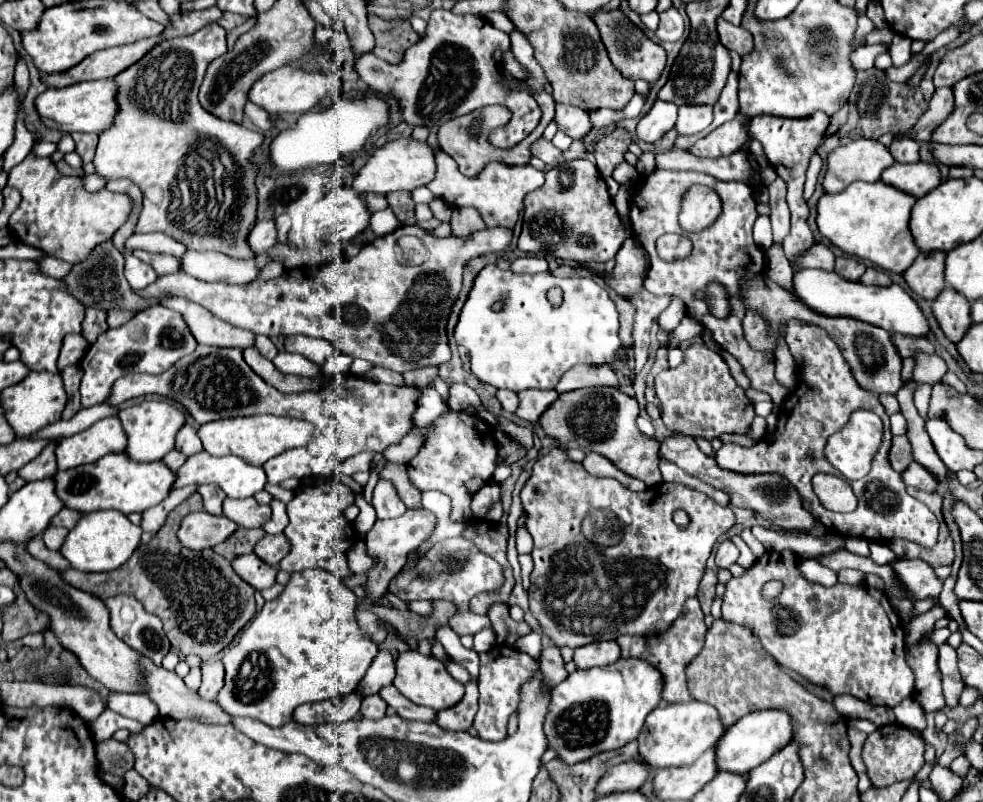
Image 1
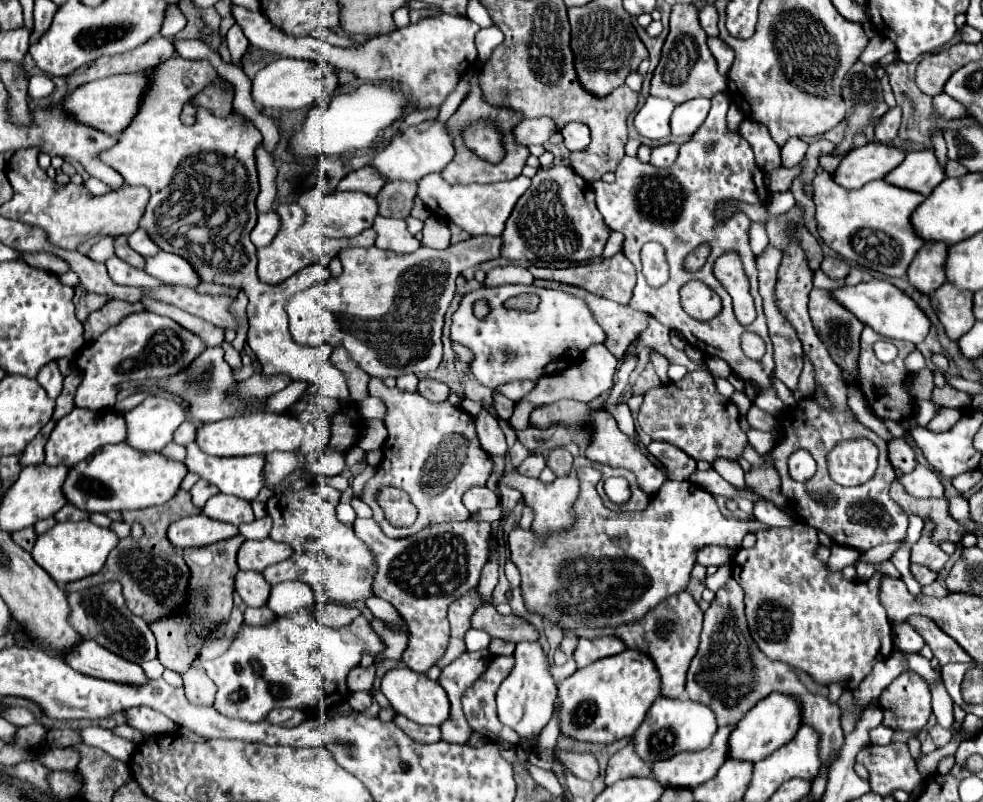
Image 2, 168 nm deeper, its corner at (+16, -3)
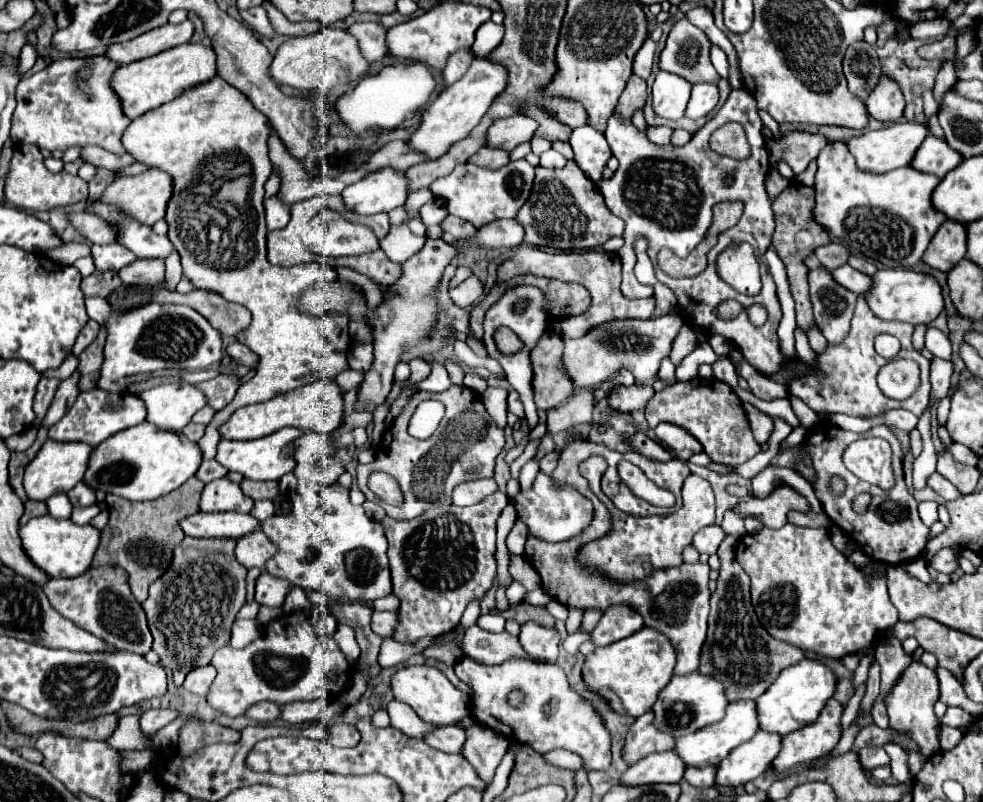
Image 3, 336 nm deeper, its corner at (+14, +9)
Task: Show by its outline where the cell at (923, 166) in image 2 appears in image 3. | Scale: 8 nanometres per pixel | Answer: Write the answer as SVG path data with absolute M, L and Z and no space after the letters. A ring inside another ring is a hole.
M928 135L926 141L920 145L920 149L912 161L912 167L918 171L938 175L942 179L960 161L962 161L962 155L958 155L958 151L950 149L950 145L944 139Z

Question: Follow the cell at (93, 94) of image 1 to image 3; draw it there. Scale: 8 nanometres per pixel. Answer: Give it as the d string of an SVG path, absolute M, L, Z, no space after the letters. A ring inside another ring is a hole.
M184 43L178 47L172 47L168 51L162 51L154 57L134 61L128 65L118 67L112 79L112 87L122 99L122 109L128 119L136 119L144 115L150 109L156 109L178 95L182 95L186 89L196 87L200 83L206 83L218 75L216 69L216 53L212 47L200 45L200 43Z

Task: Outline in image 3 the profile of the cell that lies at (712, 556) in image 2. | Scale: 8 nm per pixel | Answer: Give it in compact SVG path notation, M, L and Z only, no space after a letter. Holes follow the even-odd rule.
M710 525L710 527L706 527L706 529L702 529L702 531L698 531L698 533L694 535L692 545L694 545L700 553L714 555L716 549L718 549L718 545L722 543L722 539L724 539L724 531L722 531L718 525Z

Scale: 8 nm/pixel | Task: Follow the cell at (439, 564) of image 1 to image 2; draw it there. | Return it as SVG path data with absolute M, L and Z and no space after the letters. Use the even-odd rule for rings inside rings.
M358 517L352 527L356 537L368 545L376 561L376 575L372 583L374 595L392 603L408 623L410 641L402 661L412 671L426 673L438 663L438 659L442 659L444 651L448 649L448 605L478 585L480 571L488 559L490 523L440 523L430 525L408 539L388 539L372 517Z

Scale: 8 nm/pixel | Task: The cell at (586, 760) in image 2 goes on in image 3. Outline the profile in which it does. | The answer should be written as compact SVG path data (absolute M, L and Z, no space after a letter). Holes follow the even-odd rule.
M464 657L454 667L454 671L464 683L474 689L472 713L480 725L506 735L506 739L510 741L530 745L540 753L552 749L568 749L572 753L578 753L584 759L584 767L588 771L602 771L610 767L610 731L602 715L576 691L568 689L568 677L562 667L526 659L510 659L500 665L482 665L474 659ZM512 691L532 695L532 703L510 705L508 695Z

